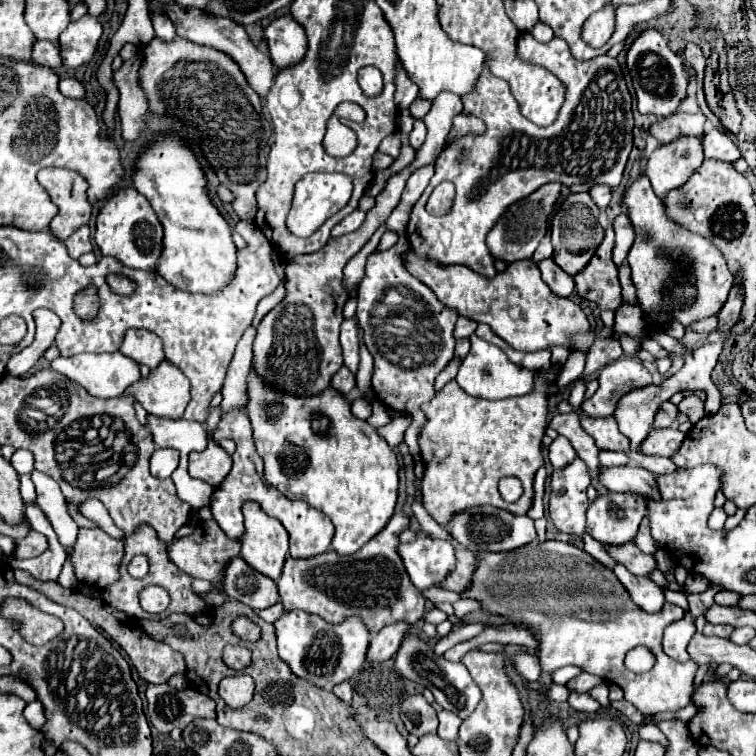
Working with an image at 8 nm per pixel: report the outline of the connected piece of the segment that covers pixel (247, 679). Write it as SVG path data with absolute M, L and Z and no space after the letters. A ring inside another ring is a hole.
M239 674L223 678L219 684L219 696L231 708L243 708L253 698L255 682L251 676Z

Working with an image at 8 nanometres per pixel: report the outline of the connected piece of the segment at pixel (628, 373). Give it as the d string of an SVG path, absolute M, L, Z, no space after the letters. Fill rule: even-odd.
M621 356L619 360L607 364L603 370L599 370L599 390L591 396L591 398L585 398L583 404L581 404L581 414L583 416L589 416L589 418L601 418L601 416L611 416L613 410L615 410L615 402L619 396L623 396L627 390L633 390L633 388L641 388L641 386L647 386L651 384L651 372L647 368L643 368L643 364L633 358L633 356Z

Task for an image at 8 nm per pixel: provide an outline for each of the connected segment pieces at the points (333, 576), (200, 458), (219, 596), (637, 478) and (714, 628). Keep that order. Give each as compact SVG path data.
M399 510L391 522L367 546L351 556L339 556L333 550L317 558L287 558L281 578L277 580L281 604L285 610L305 610L317 614L329 624L341 624L351 616L359 616L371 634L383 626L409 622L415 624L425 614L425 596L411 586L409 574L399 558L399 534L409 528L411 518Z
M209 438L209 444L203 452L189 454L189 474L193 478L205 480L211 486L219 486L219 482L223 482L229 470L231 456L213 438Z
M207 520L207 522L201 522L193 534L189 536L183 536L183 538L177 538L171 546L169 546L169 558L171 562L181 568L185 574L193 576L193 578L203 578L203 580L209 580L213 584L213 590L211 592L205 592L205 594L199 594L209 606L221 606L223 602L227 602L227 594L223 590L223 576L225 576L225 568L227 564L237 558L241 552L241 542L239 540L233 540L229 538L215 520Z
M633 464L611 468L601 466L597 478L601 486L611 492L637 492L641 496L659 498L659 492L655 490L655 476L649 470L643 470Z
M709 622L709 624L705 624L703 634L705 634L705 636L723 636L723 638L729 638L733 630L735 630L733 626L725 626L725 624L711 624L711 622Z

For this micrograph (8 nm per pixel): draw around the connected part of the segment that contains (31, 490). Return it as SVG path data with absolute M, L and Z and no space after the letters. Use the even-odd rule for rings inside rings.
M23 474L21 478L21 496L25 502L35 502L35 486L33 486L33 480L29 474Z

